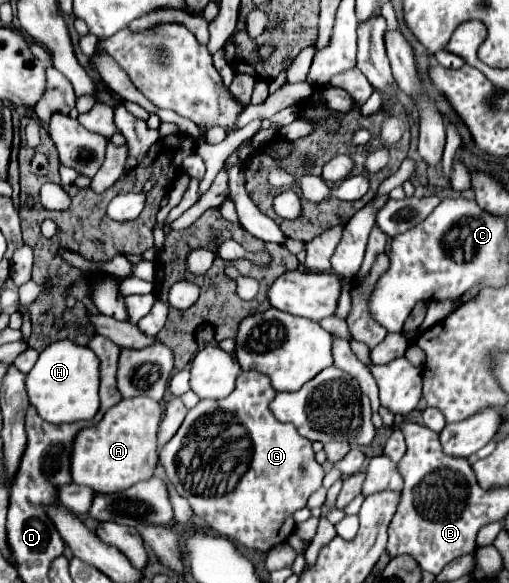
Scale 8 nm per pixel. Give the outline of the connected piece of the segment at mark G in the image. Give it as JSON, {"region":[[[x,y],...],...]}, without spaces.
{"region":[[[244,371],[238,375],[236,389],[228,397],[218,401],[204,399],[190,409],[178,433],[160,449],[160,463],[170,483],[188,499],[192,511],[220,535],[230,537],[235,545],[264,553],[294,533],[292,515],[306,505],[308,497],[322,487],[324,479],[324,469],[314,459],[312,443],[298,435],[290,423],[280,423],[270,413],[268,405],[274,395],[276,391],[270,387],[266,375]]]}

